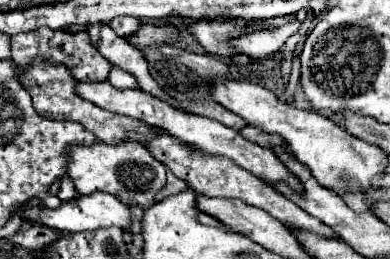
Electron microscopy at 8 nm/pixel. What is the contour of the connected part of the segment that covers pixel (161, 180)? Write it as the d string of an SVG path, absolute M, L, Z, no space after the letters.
M94 143L90 147L74 147L70 151L68 177L74 181L76 191L82 195L90 195L94 191L106 191L116 195L122 203L134 207L148 209L154 205L156 193L166 183L166 167L152 157L152 153L140 143L122 143L122 145L106 145Z

